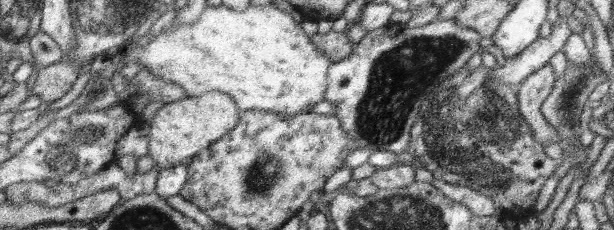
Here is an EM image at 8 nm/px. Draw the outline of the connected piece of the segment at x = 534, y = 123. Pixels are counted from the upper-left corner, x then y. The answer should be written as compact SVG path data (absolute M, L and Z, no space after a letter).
M549 63L538 72L526 77L525 81L516 88L519 113L523 115L536 139L542 142L544 147L548 143L561 141L558 131L547 122L542 111L544 101L551 96L556 81L557 77Z

